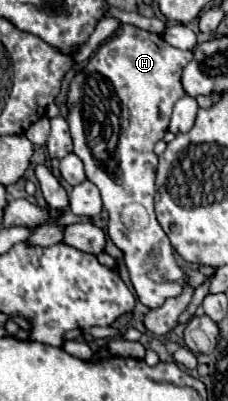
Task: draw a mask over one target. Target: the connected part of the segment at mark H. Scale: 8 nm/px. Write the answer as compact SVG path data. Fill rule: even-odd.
M123 25L87 65L75 71L69 83L67 121L73 153L83 161L87 179L101 191L103 207L109 213L107 235L125 255L125 267L139 301L151 309L161 307L169 297L177 297L187 285L169 237L153 211L157 171L153 145L167 133L171 109L185 95L181 71L191 59L191 51L171 47L161 35Z

